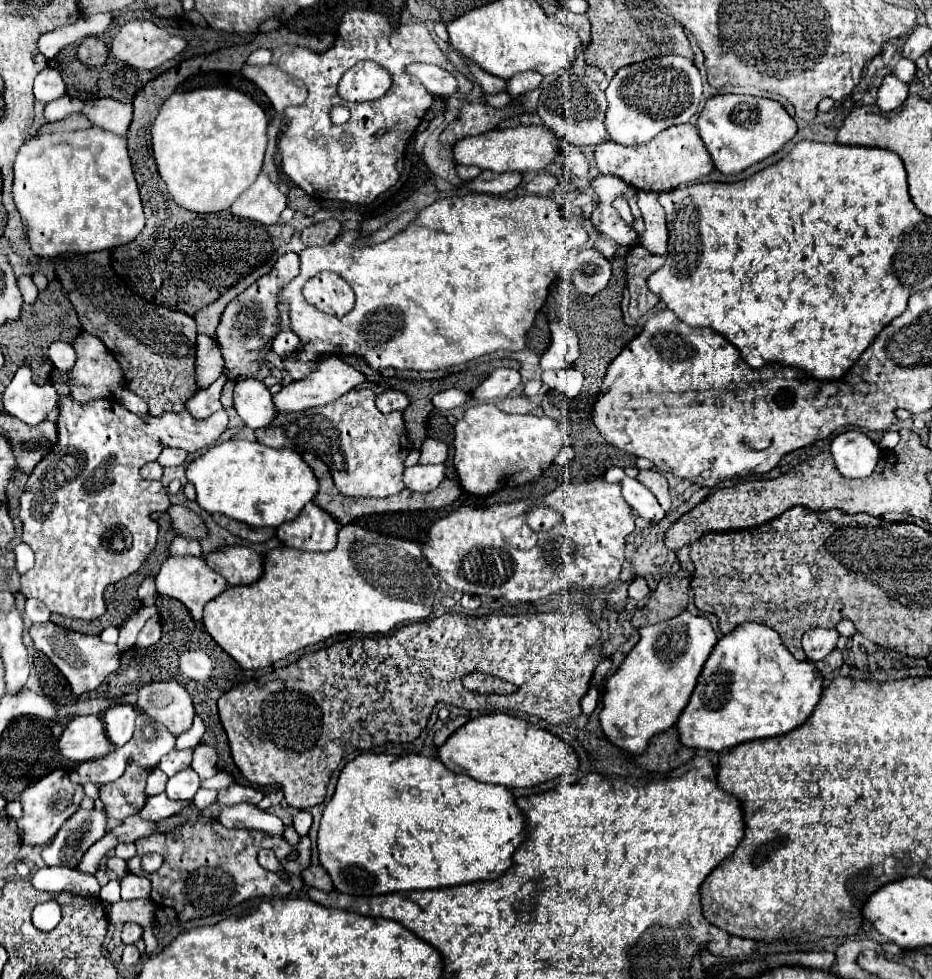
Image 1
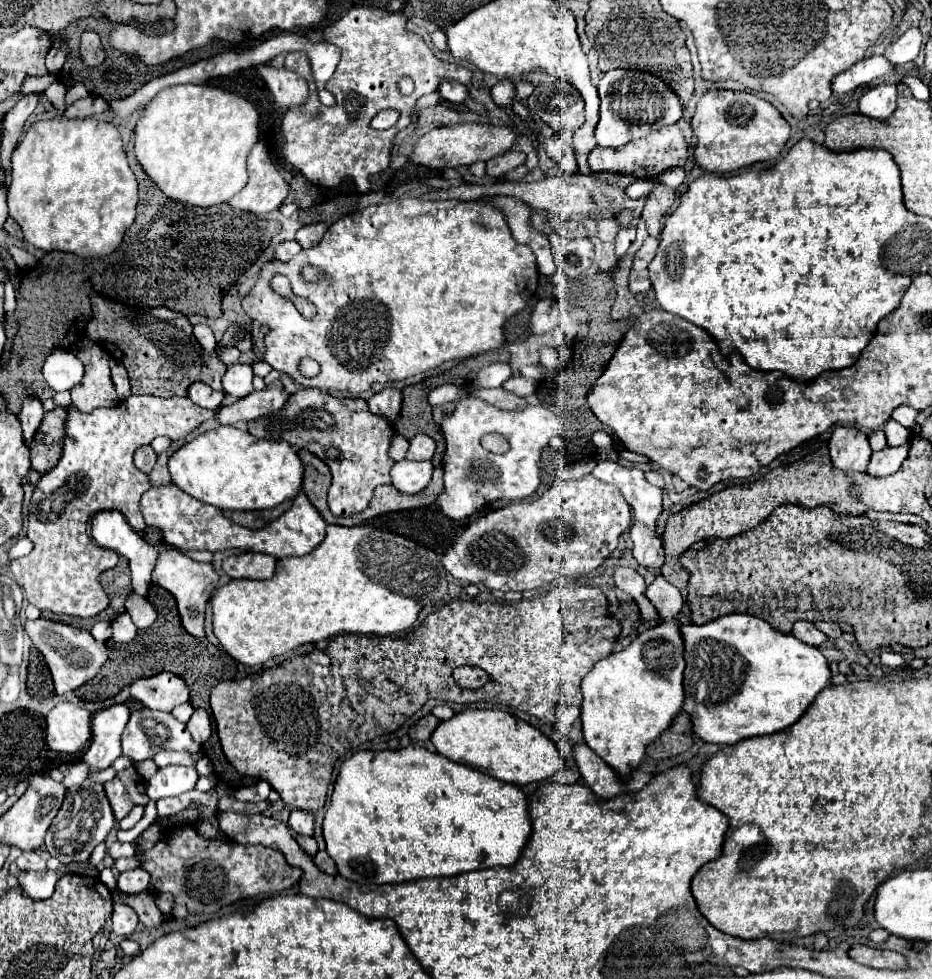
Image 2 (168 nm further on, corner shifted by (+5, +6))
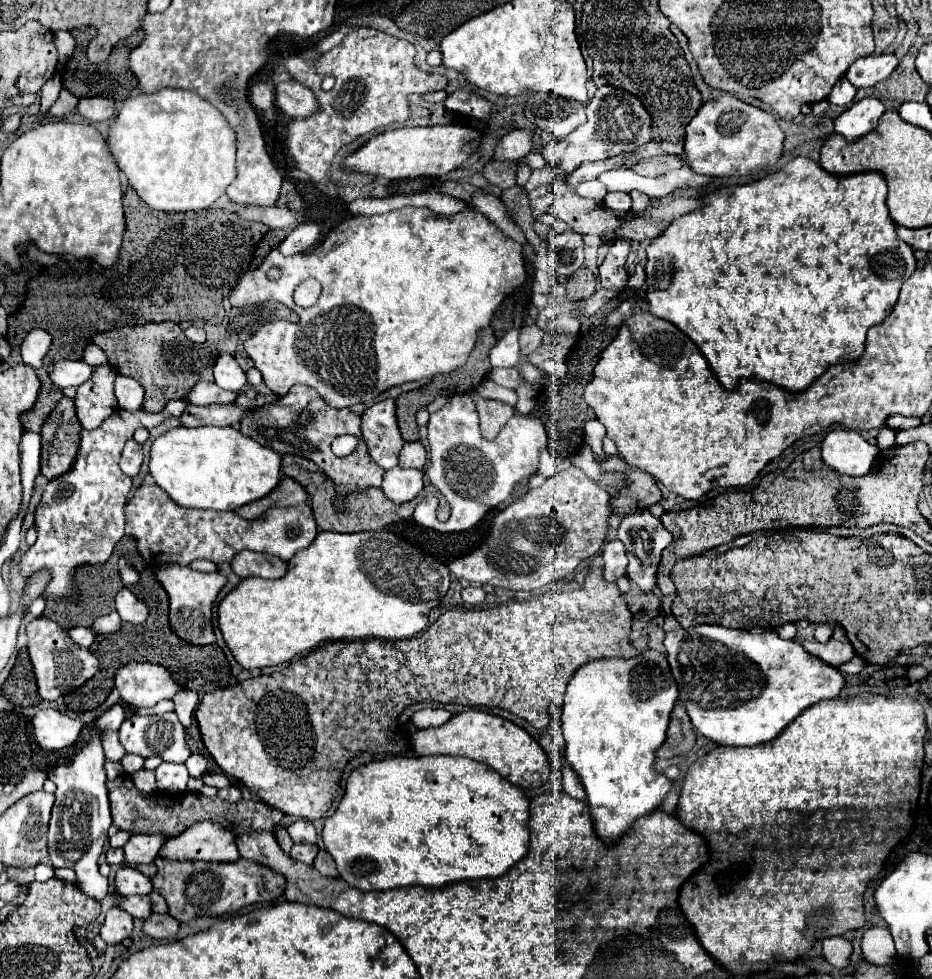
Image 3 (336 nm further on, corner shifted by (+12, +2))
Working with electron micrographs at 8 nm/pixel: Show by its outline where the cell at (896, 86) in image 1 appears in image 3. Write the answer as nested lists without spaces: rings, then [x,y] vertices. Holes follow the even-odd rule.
[[[863,98],[835,118],[835,132],[851,142],[859,140],[877,128],[883,112],[885,106],[877,98]]]

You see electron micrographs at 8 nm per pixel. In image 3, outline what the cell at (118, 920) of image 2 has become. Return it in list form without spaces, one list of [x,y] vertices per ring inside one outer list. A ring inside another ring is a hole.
[[[111,908],[107,912],[107,918],[99,930],[99,936],[107,944],[121,944],[125,938],[129,938],[133,932],[133,918],[121,908]]]

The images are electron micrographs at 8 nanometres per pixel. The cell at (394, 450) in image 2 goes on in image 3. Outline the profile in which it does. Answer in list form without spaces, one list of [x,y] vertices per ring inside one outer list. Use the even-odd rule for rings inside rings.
[[[383,400],[367,408],[361,416],[361,432],[367,442],[369,456],[385,470],[397,466],[403,438],[397,428],[395,400]]]

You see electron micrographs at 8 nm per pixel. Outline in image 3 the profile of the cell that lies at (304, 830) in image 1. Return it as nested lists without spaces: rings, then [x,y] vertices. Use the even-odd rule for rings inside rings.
[[[297,820],[295,824],[291,824],[287,828],[289,836],[293,838],[293,842],[299,844],[317,844],[317,830],[309,820]]]

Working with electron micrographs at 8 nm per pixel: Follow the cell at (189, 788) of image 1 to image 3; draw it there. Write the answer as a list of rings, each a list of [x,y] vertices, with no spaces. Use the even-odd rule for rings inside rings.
[[[161,762],[155,770],[155,778],[157,778],[157,786],[161,792],[167,794],[181,794],[187,788],[187,768],[185,764],[171,764],[171,762]]]

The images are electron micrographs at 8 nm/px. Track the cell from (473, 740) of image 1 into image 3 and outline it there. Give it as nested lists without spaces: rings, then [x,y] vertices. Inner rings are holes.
[[[467,710],[453,716],[447,724],[439,728],[419,730],[411,742],[417,756],[431,756],[431,754],[467,756],[487,764],[489,768],[499,772],[505,780],[521,788],[535,788],[549,780],[549,760],[543,748],[523,728],[483,710]]]

